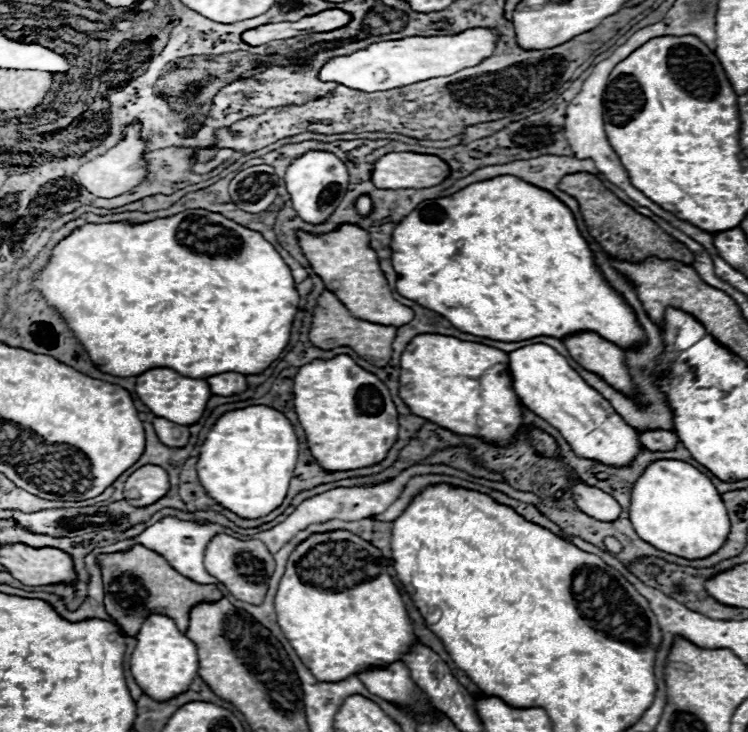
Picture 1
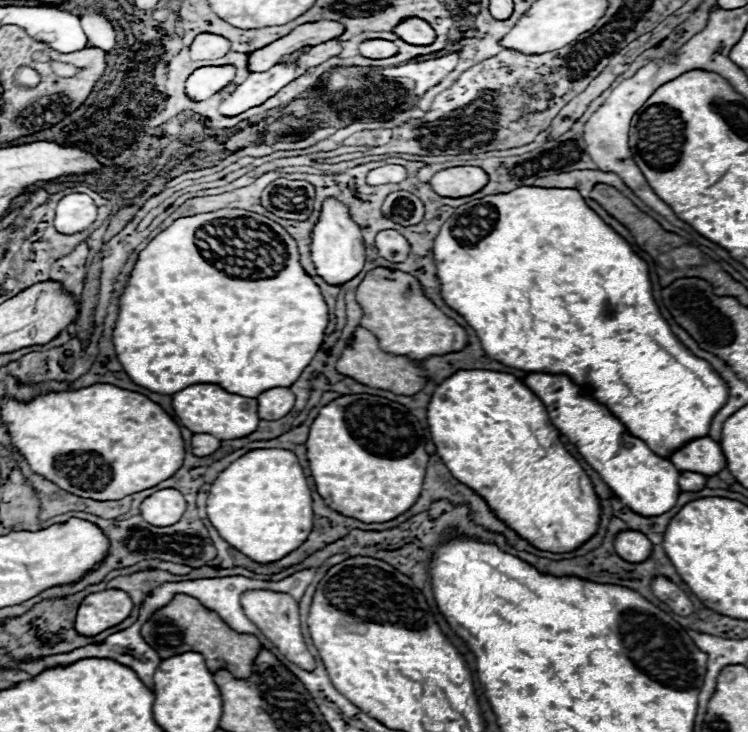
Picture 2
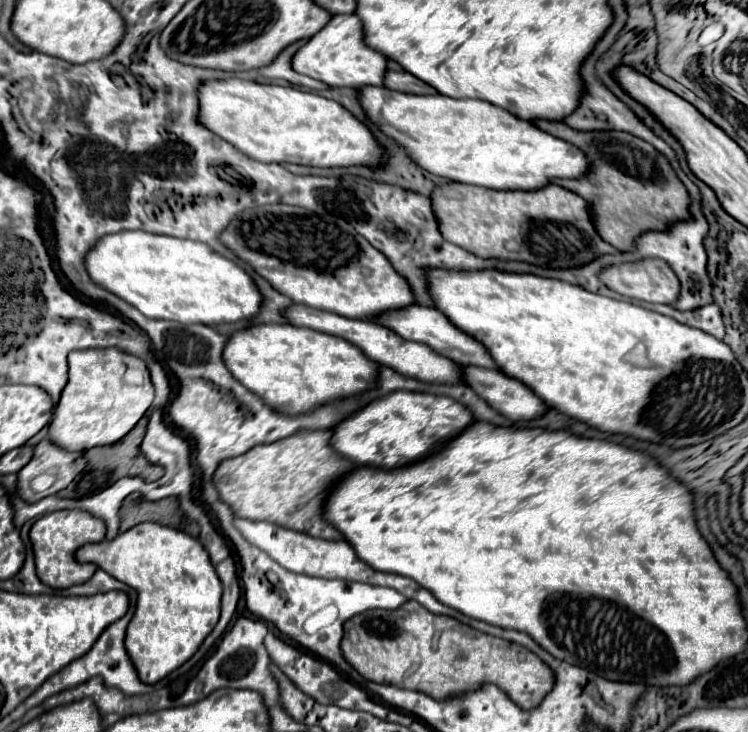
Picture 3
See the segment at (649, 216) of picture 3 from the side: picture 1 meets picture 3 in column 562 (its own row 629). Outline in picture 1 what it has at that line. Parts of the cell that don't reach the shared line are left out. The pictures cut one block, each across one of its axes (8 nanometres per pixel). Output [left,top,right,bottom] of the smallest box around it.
[98,544,222,636]

